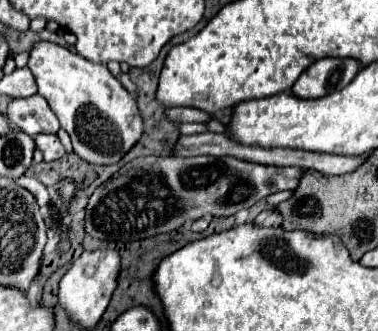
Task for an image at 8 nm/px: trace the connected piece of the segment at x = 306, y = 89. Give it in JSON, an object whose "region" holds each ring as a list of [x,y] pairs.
{"region":[[[322,59],[310,65],[292,87],[292,95],[300,99],[318,99],[346,87],[356,73],[358,63],[352,59]]]}

